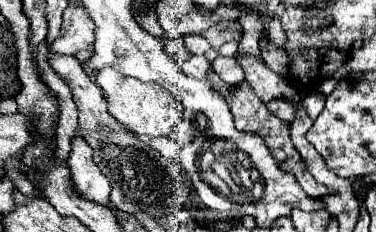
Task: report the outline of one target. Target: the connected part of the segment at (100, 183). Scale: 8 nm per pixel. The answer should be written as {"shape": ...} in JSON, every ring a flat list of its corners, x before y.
{"shape":[[77,138,71,140,71,154,67,158,67,164,69,164,71,180,73,180,73,190,81,198,109,208,111,184,101,174,99,166,93,162,93,150,89,148,87,142]]}

